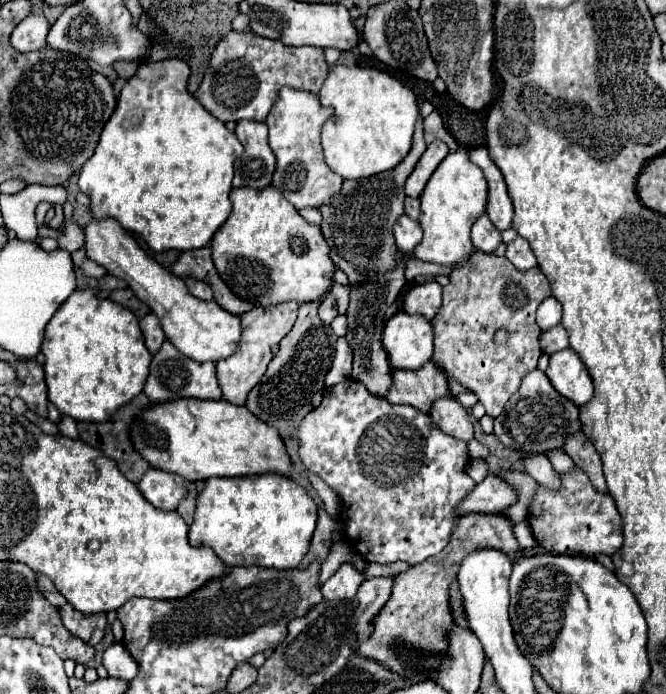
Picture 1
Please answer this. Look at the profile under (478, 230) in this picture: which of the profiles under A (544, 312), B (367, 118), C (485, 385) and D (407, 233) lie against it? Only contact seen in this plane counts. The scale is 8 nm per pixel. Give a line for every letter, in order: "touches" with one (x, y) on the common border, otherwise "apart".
A: apart
B: apart
C: touches (484, 251)
D: apart

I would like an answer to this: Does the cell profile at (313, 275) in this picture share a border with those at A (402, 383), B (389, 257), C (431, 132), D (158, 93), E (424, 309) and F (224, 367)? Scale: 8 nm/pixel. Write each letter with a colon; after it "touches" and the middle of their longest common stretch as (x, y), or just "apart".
A: apart
B: touches (328, 246)
C: apart
D: touches (227, 217)
E: apart
F: touches (279, 302)

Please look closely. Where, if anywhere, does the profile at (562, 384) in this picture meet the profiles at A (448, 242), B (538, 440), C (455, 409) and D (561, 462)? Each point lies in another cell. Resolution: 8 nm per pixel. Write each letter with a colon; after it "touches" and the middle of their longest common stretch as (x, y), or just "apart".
A: apart
B: touches (557, 390)
C: apart
D: apart

